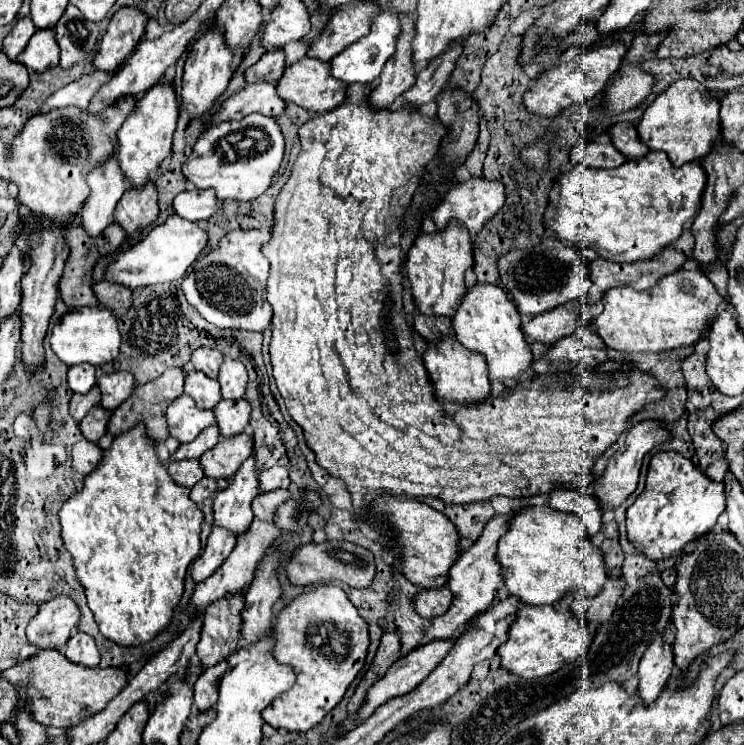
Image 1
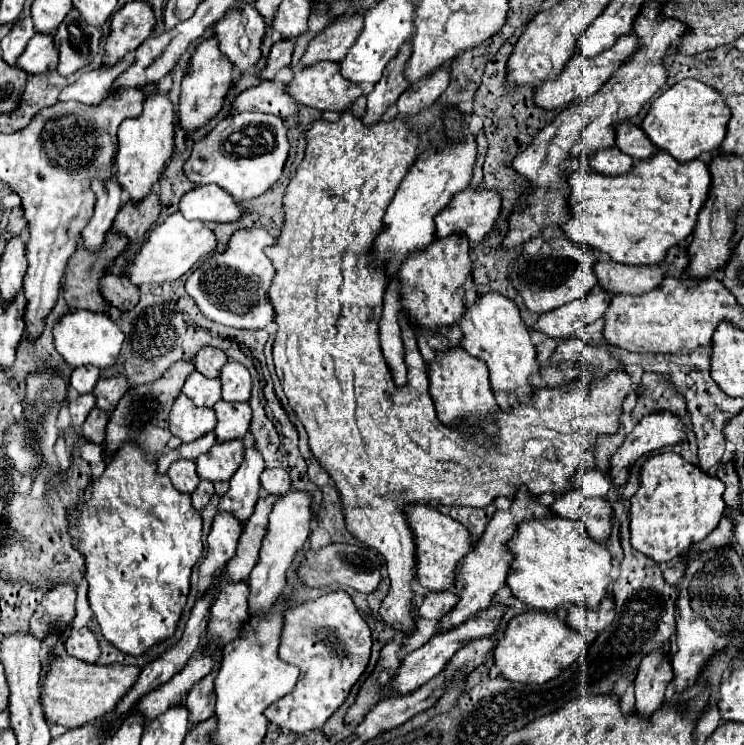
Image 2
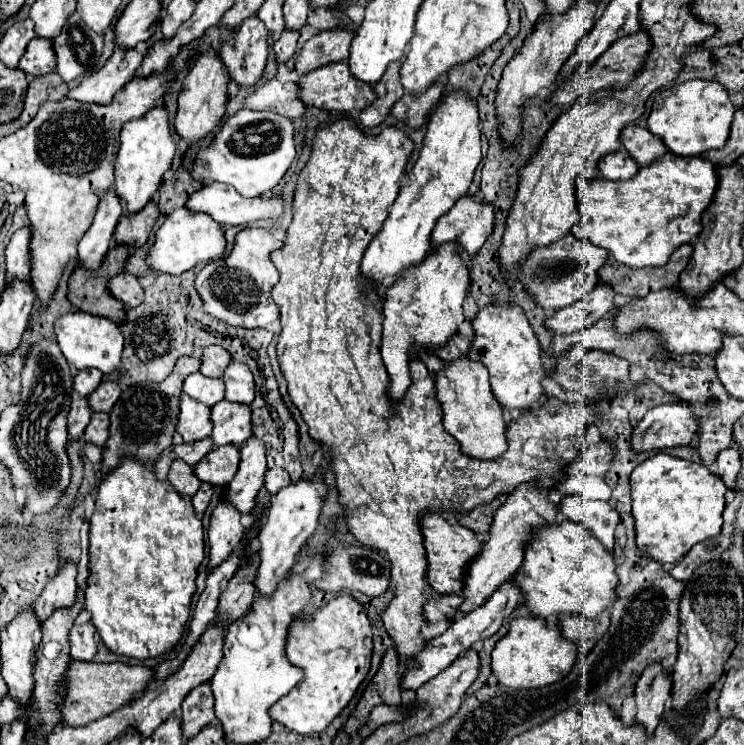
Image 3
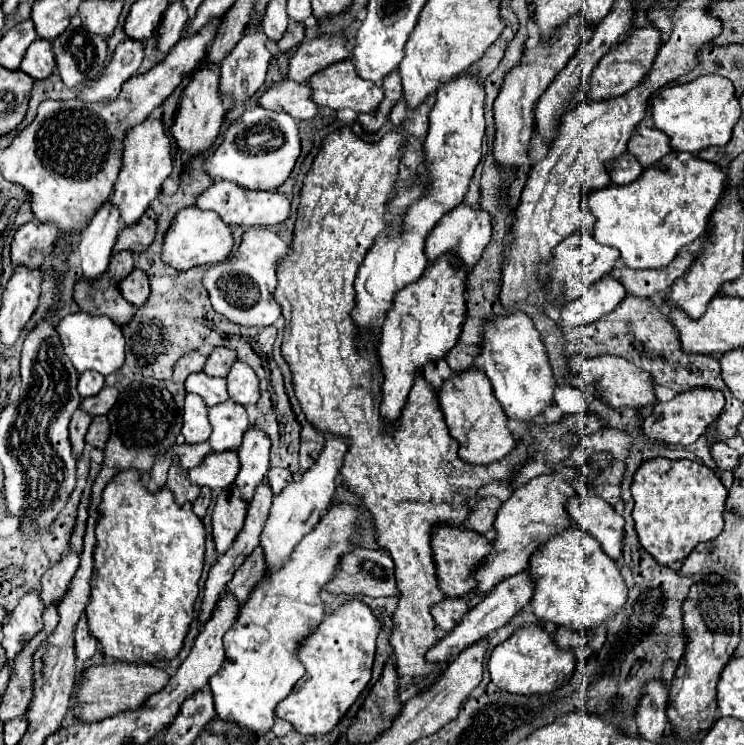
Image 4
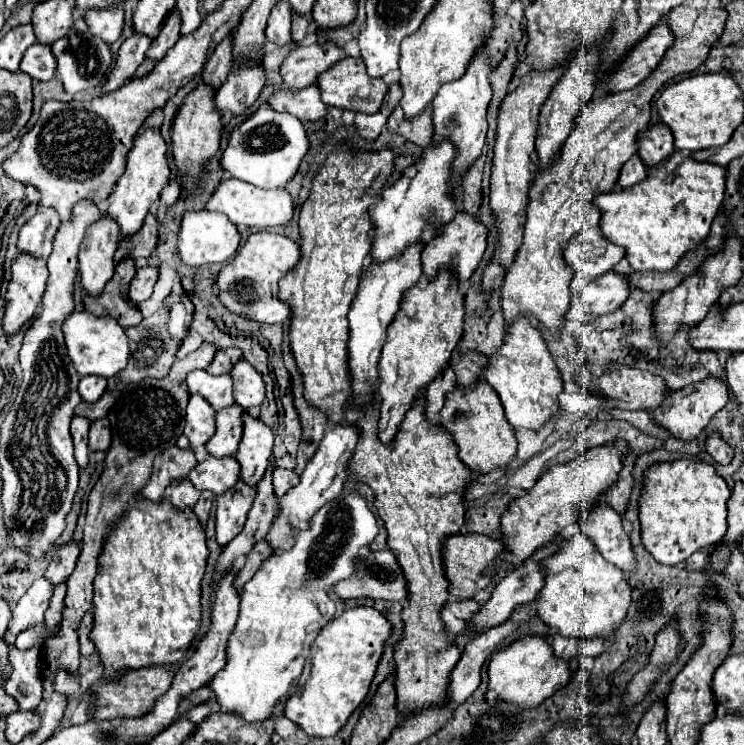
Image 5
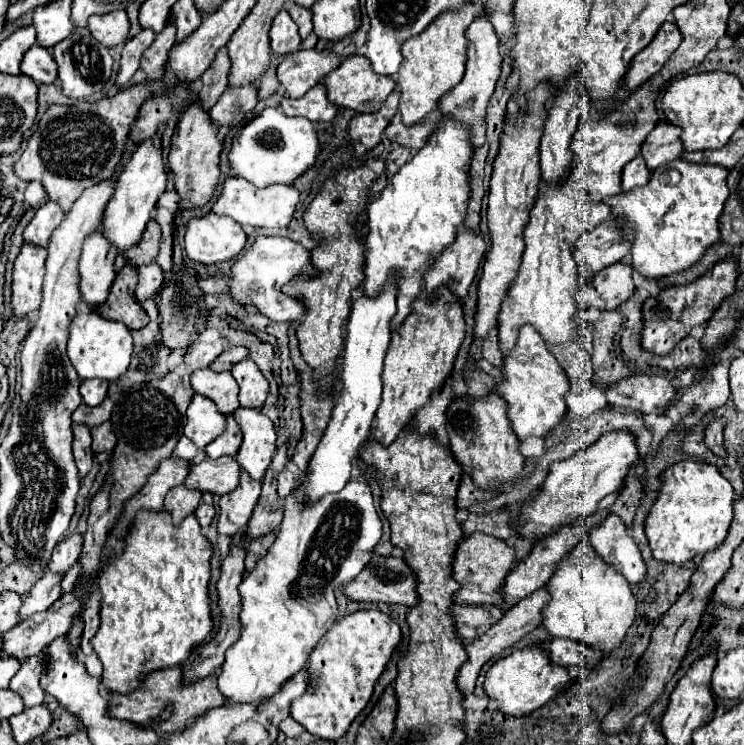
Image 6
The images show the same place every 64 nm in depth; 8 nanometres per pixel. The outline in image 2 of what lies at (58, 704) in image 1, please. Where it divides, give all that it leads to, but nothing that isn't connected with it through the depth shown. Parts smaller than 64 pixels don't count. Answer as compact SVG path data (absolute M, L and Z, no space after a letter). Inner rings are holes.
M68 654L56 656L42 686L42 706L46 712L46 720L56 722L64 728L80 728L84 724L96 722L98 718L116 710L118 702L138 682L140 672L142 670L138 666L122 666L122 664L100 666L100 664L86 664Z

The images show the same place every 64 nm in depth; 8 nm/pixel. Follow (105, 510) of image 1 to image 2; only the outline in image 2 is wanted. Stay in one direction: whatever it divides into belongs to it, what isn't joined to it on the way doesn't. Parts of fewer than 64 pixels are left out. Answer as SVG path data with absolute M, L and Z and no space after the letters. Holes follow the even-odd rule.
M124 444L108 462L100 480L92 482L92 498L70 516L70 536L86 558L88 602L102 636L120 652L142 656L178 630L192 568L202 558L202 518L190 504L190 494L178 492L168 476L158 476L156 462L138 446Z

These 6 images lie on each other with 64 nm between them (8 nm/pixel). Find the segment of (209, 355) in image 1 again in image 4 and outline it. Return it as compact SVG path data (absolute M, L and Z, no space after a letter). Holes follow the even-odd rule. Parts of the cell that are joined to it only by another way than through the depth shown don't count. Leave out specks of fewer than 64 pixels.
M214 348L208 356L208 362L204 366L204 372L208 376L228 376L230 366L238 360L236 352L230 348Z

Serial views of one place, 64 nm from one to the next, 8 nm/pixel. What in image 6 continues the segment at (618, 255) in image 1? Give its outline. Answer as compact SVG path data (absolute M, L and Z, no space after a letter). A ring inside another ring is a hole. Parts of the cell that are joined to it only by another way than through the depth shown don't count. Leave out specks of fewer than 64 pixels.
M674 160L672 164L666 164L662 168L656 168L652 172L650 184L646 188L636 188L634 192L626 192L620 196L610 198L612 214L614 216L624 216L626 220L630 218L636 224L636 238L632 244L632 266L646 278L666 278L678 272L688 270L694 266L708 248L720 242L720 216L724 210L724 202L728 198L728 186L726 186L728 170L722 166L714 164L690 164L680 160ZM670 170L680 172L680 182L678 184L668 184L664 180L664 174Z

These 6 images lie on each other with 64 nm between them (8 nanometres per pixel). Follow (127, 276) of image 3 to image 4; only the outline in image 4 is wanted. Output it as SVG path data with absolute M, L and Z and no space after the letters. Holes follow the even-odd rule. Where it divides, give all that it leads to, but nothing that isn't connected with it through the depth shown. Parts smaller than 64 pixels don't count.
M136 268L126 280L122 280L120 284L120 292L122 296L134 304L134 306L142 306L148 296L150 296L150 282L148 282L148 274L140 268Z

